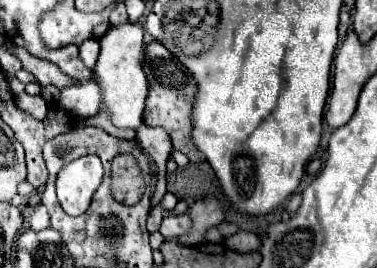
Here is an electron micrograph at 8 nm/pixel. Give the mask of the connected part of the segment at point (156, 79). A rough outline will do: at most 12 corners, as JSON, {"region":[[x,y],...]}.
{"region":[[150,42],[144,124],[162,126],[172,148],[204,162],[194,146],[192,74]]}

